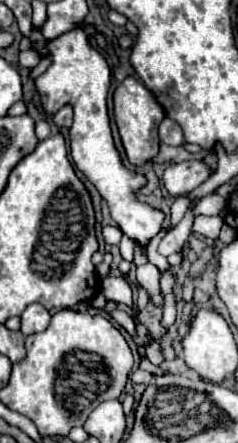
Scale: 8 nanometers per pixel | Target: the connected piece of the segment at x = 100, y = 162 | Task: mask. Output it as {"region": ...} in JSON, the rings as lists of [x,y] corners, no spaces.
{"region":[[[73,29],[57,37],[55,41],[49,41],[47,47],[51,51],[53,63],[43,75],[35,79],[35,85],[41,93],[41,105],[49,115],[57,113],[65,103],[73,105],[75,117],[69,129],[69,145],[75,167],[85,173],[85,177],[97,187],[101,197],[107,201],[111,217],[119,225],[123,235],[133,239],[137,245],[147,247],[147,243],[163,229],[165,213],[137,199],[137,193],[141,187],[145,187],[147,179],[145,175],[131,173],[129,169],[125,169],[119,151],[115,149],[107,115],[107,91],[111,81],[111,69],[107,61],[101,57],[101,53],[89,45],[83,29]]]}

